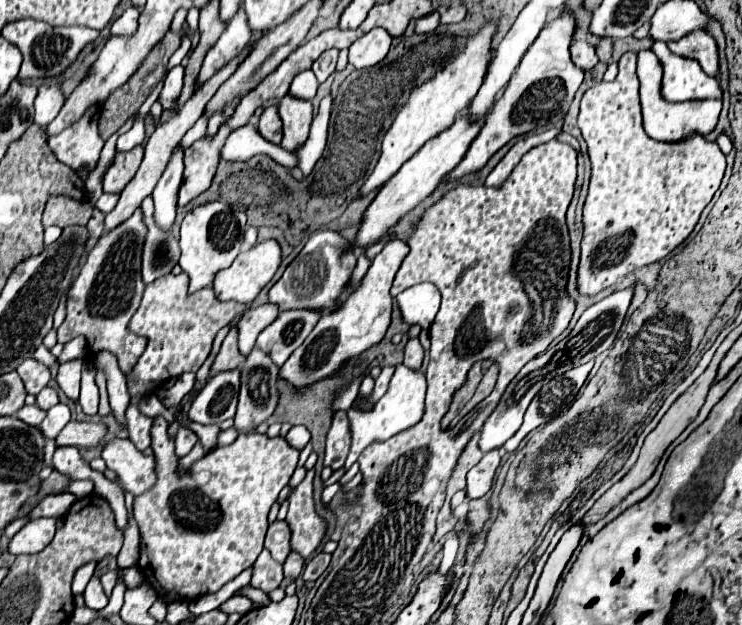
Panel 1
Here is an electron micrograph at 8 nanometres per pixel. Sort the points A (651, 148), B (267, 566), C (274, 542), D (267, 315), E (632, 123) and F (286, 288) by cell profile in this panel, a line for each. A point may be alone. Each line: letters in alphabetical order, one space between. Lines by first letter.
A E
B
C
D
F

